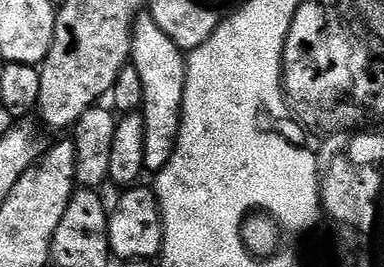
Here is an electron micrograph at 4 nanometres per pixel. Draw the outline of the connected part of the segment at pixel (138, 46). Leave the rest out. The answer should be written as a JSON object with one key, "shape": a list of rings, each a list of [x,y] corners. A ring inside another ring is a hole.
{"shape":[[[141,18],[132,29],[130,63],[136,67],[142,85],[144,116],[144,166],[149,172],[161,171],[176,147],[176,130],[180,127],[180,105],[184,92],[186,55],[176,47],[159,22]]]}

